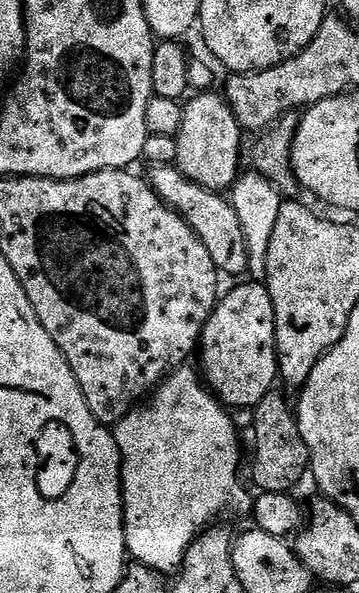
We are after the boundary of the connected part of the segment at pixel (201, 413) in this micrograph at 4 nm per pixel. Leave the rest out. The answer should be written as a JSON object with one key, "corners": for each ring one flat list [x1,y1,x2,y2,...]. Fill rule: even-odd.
{"corners":[[185,364,180,367,179,370,173,370,171,374,168,375,167,378,164,379,163,382,160,383,159,386,156,387,154,393,145,401,143,404,137,405,136,409,131,410,126,417,123,418,121,422,116,423,114,427,114,433,116,436,116,443,118,444,118,448,120,449,120,484,124,492,124,535,126,536,126,544,128,545,128,553,131,555,133,559,141,566,149,566,150,568,154,568,158,571,159,574,165,576,172,576,179,571,180,567,184,565,184,557,186,556,186,552,192,547,192,543,195,542,197,536,199,534,203,534,205,530,209,529,217,521,216,518,219,514,224,514,228,510,228,506,232,506,235,502,240,502,244,498,244,486,240,483,240,438,236,435,236,426,232,423,232,418,227,409,218,401,215,394,212,393,211,390,208,389,203,377,195,369,191,370,191,365]]}

